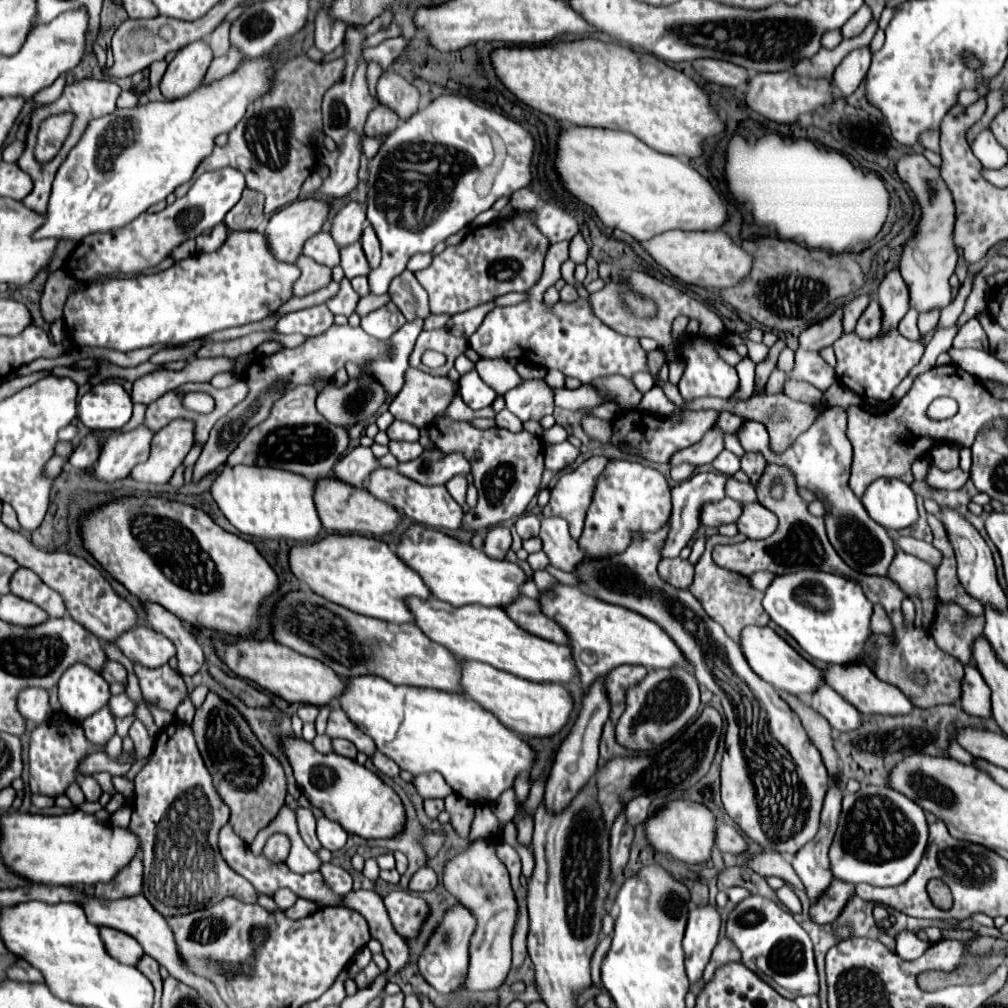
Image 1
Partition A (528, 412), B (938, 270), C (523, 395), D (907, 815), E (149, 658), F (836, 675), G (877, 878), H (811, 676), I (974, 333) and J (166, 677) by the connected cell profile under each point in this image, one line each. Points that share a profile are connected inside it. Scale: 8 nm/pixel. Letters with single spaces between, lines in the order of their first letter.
A C
B
D G
E
F
H
I
J

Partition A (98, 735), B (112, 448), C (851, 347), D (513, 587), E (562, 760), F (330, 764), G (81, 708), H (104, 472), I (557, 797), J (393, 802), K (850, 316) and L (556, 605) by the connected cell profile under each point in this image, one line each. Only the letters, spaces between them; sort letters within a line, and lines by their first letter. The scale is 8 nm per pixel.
A
B H
C
D
E I
F J
G
K
L

